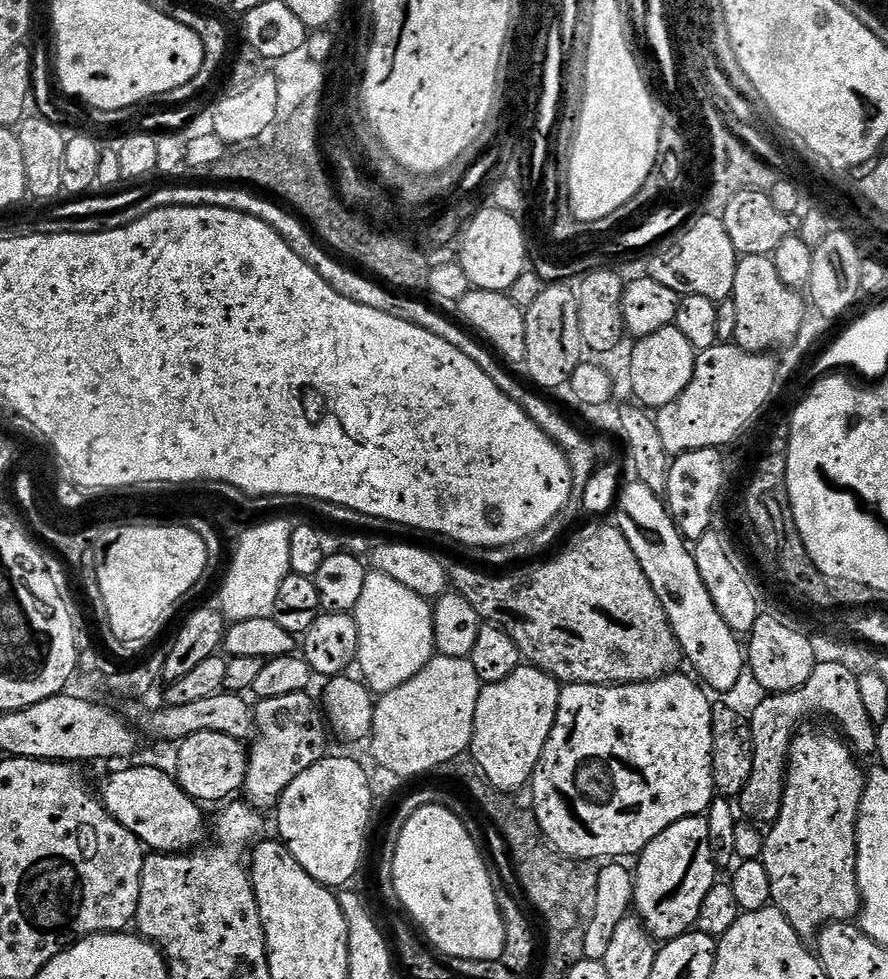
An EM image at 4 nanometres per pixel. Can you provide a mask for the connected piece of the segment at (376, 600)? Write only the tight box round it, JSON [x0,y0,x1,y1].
[354,571,437,693]

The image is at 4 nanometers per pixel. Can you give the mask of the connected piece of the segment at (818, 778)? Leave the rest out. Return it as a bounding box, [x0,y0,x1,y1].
[762,728,866,938]

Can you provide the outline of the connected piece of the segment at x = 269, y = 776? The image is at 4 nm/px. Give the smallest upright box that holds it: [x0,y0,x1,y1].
[242,692,330,809]

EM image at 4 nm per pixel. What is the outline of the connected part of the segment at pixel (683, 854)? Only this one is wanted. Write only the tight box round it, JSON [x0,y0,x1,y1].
[632,816,718,942]

